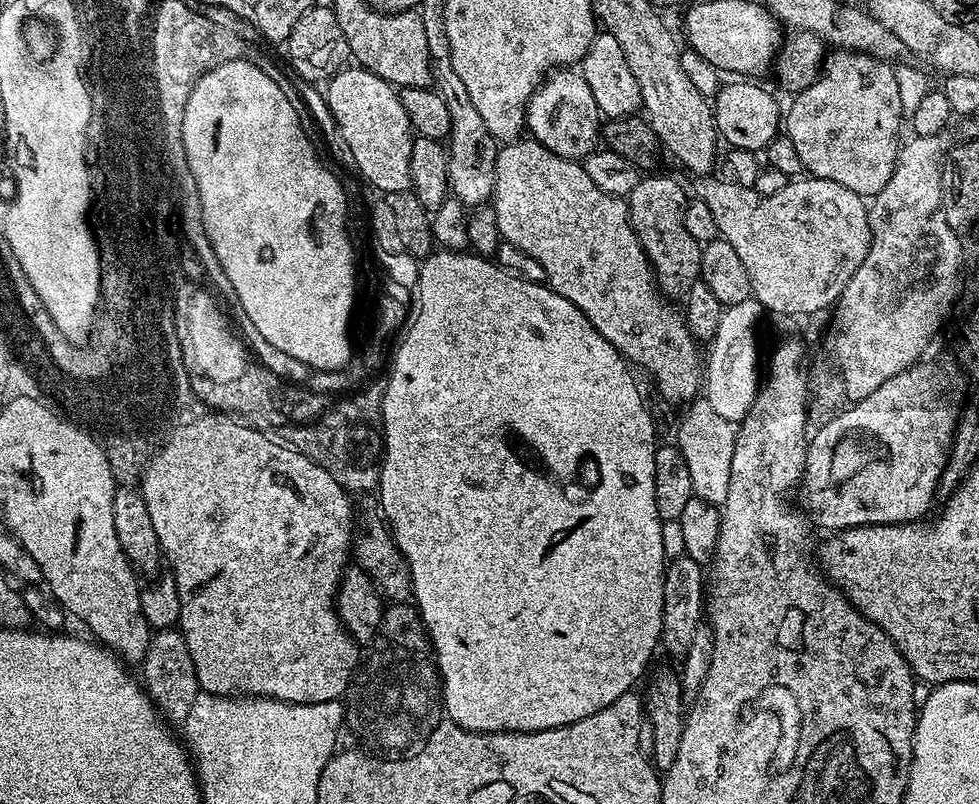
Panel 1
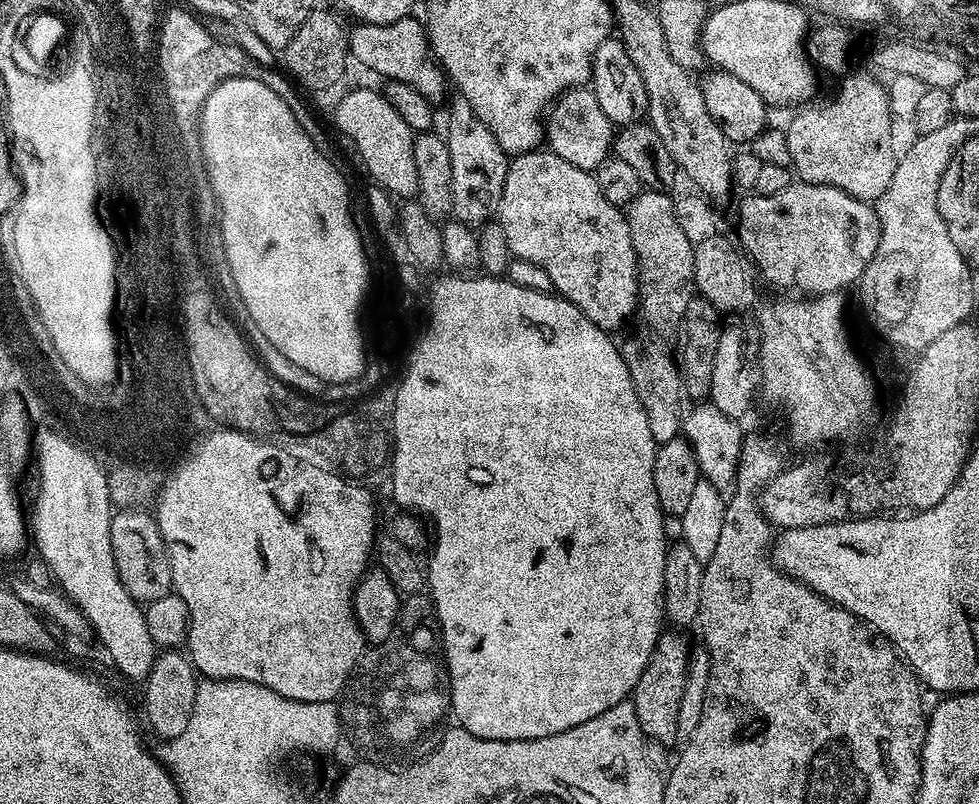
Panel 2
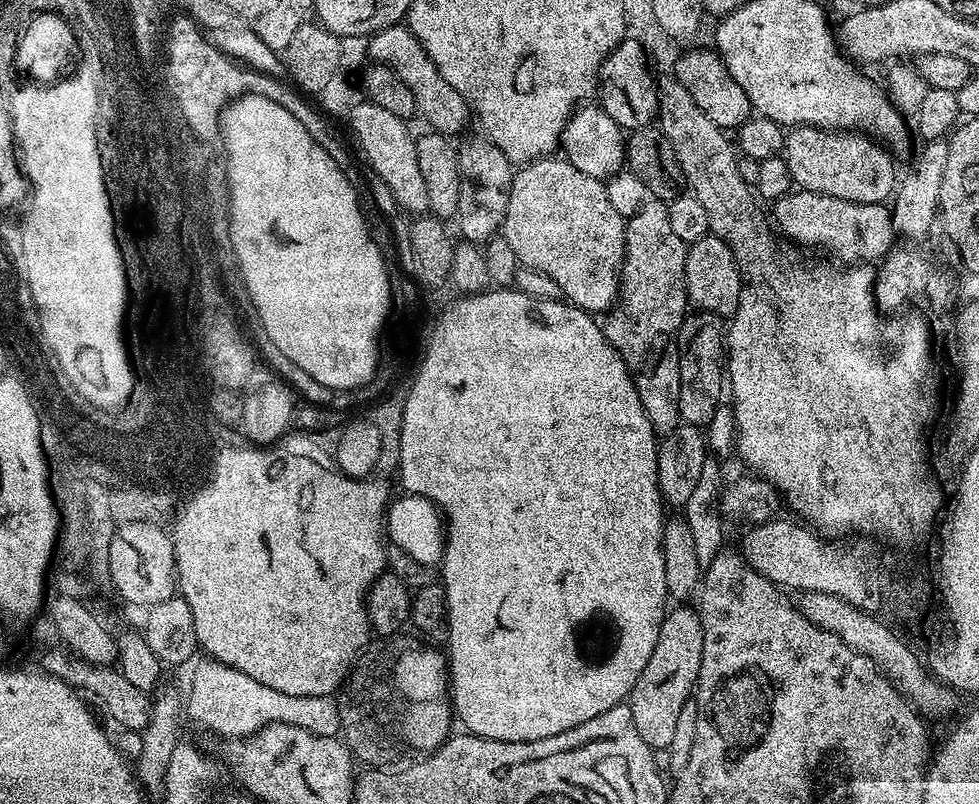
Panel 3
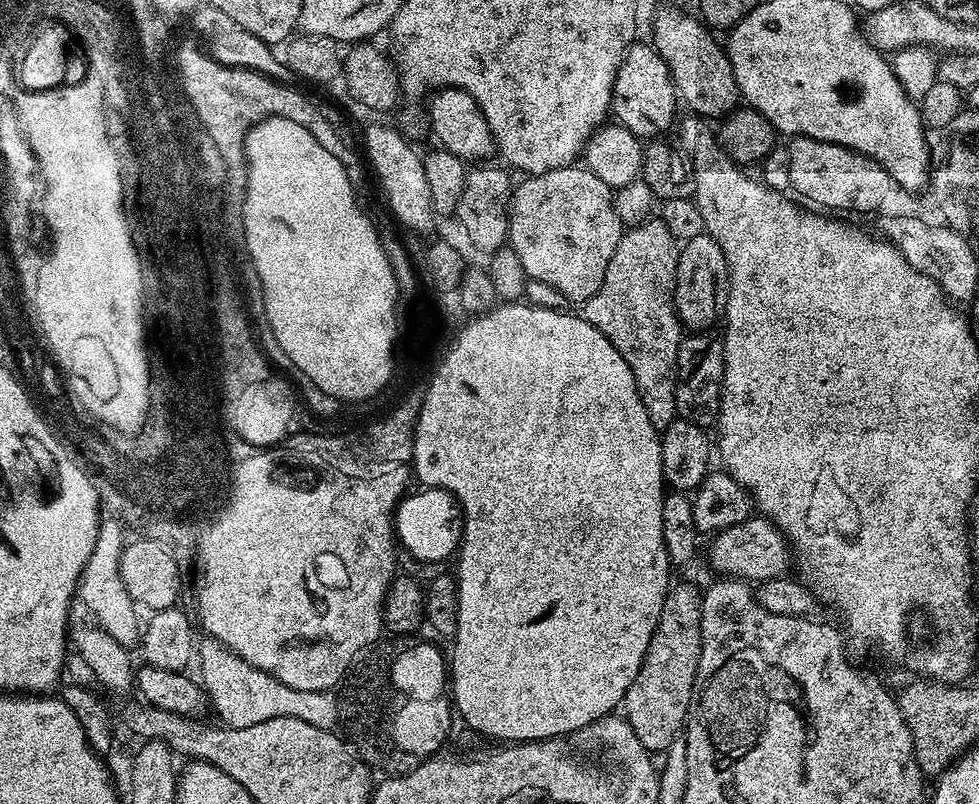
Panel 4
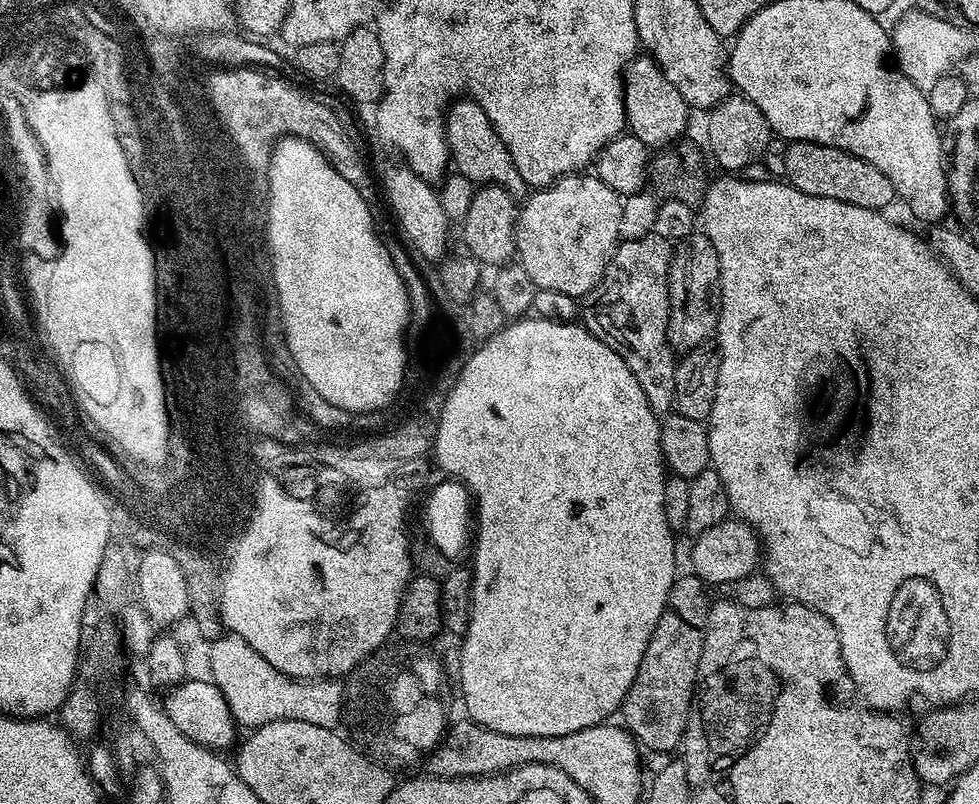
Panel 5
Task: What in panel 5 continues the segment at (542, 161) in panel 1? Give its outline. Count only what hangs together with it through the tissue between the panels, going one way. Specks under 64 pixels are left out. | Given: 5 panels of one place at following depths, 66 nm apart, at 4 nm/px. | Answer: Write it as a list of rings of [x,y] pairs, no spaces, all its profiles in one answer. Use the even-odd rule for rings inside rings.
[[[588,174],[561,176],[559,180],[554,181],[553,184],[549,184],[547,188],[533,191],[519,205],[516,217],[515,255],[518,257],[518,263],[526,270],[526,274],[530,274],[530,282],[534,282],[534,286],[538,290],[558,290],[558,294],[570,294],[577,298],[583,298],[590,290],[594,290],[594,286],[600,281],[602,274],[606,270],[606,266],[611,262],[614,253],[616,253],[616,245],[621,241],[620,231],[618,230],[618,218],[622,218],[621,196],[614,190],[610,190],[610,186],[606,186],[606,182],[602,182],[599,176],[595,174],[584,175]]]

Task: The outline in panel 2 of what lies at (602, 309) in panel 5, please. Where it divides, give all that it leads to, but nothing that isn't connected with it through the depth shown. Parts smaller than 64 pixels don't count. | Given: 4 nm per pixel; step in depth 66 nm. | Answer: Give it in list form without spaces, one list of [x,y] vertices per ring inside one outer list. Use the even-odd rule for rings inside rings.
[[[641,190],[638,198],[626,206],[630,238],[636,251],[636,274],[640,282],[638,297],[638,320],[640,316],[640,333],[622,344],[624,361],[630,370],[630,378],[634,382],[634,390],[638,394],[638,402],[642,402],[642,410],[646,410],[646,422],[650,422],[650,434],[654,434],[657,445],[670,442],[681,435],[686,415],[686,407],[680,399],[685,399],[686,389],[680,374],[680,365],[674,355],[674,341],[682,318],[686,314],[686,306],[692,296],[697,295],[694,282],[694,245],[686,234],[682,234],[682,226],[678,226],[676,217],[676,200],[668,197],[664,190]]]

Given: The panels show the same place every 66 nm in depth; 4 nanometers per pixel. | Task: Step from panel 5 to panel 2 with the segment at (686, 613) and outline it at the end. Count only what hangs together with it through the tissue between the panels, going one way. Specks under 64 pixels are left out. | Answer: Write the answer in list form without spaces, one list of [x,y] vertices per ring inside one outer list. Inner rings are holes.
[[[661,631],[658,642],[650,654],[650,662],[646,670],[642,670],[642,678],[638,678],[636,689],[632,691],[631,702],[634,710],[638,710],[640,729],[649,741],[665,746],[675,745],[678,734],[678,706],[682,702],[685,689],[688,662],[690,659],[690,643],[679,631]]]

